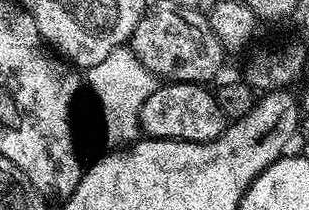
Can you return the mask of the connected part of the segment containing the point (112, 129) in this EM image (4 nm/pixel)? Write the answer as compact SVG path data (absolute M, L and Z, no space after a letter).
M128 46L115 48L99 65L88 68L87 87L93 90L97 103L101 106L101 123L105 126L106 148L120 149L137 142L142 134L139 113L143 109L143 101L155 89L155 76L135 57L135 53Z

